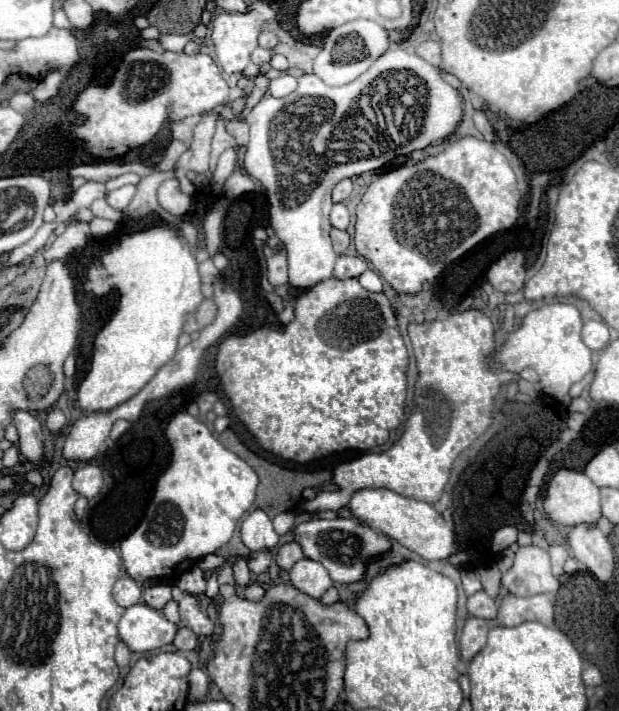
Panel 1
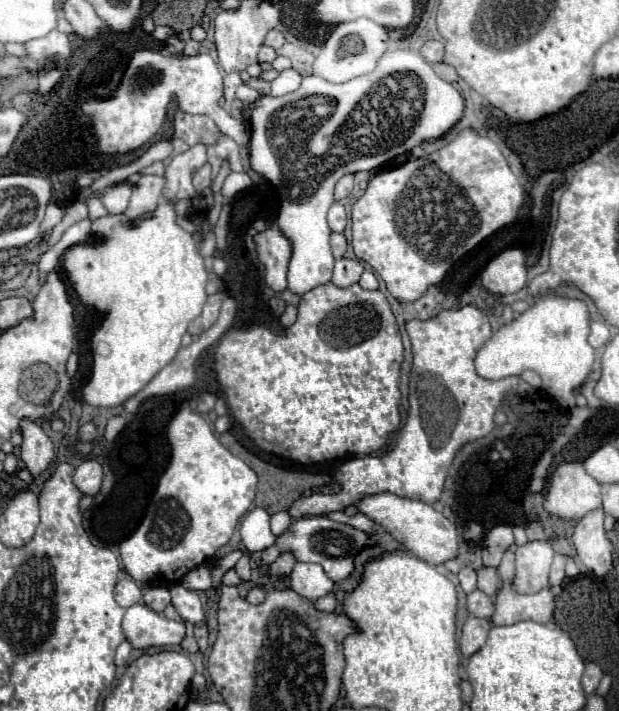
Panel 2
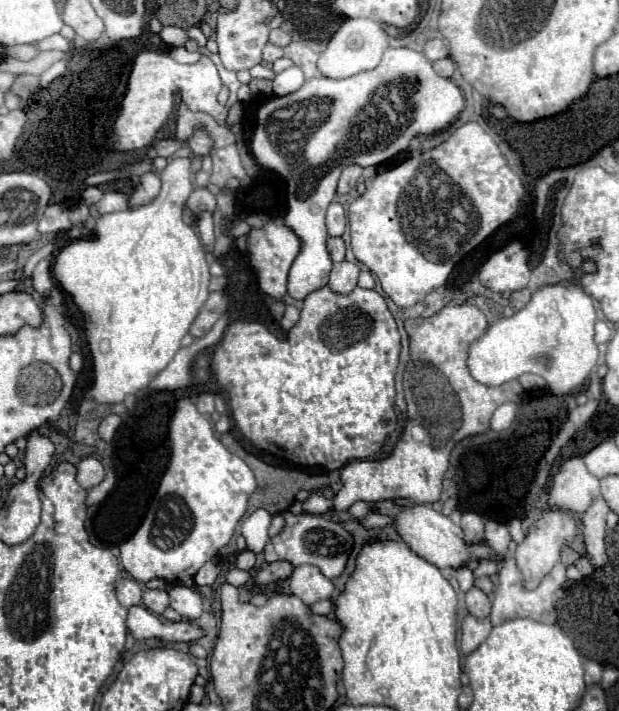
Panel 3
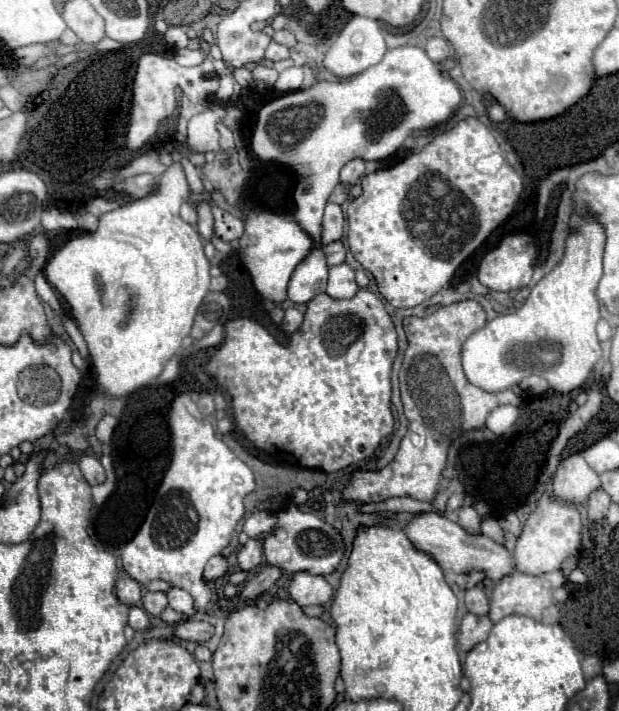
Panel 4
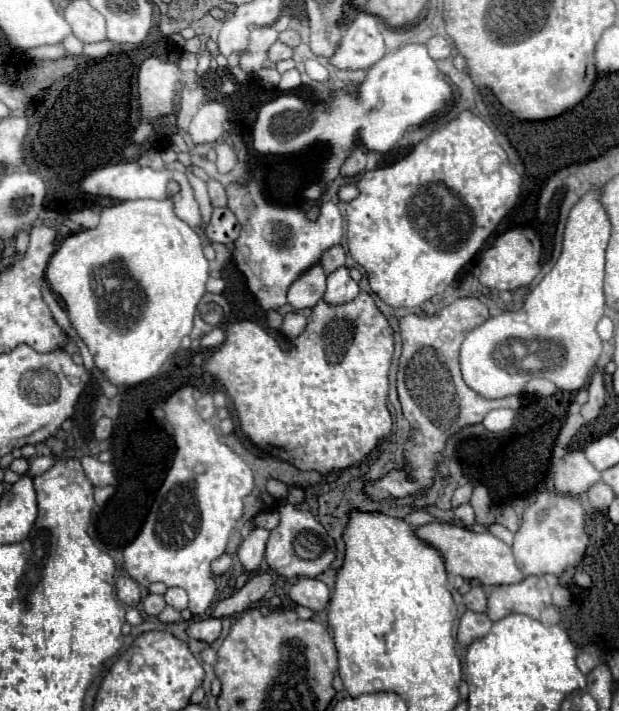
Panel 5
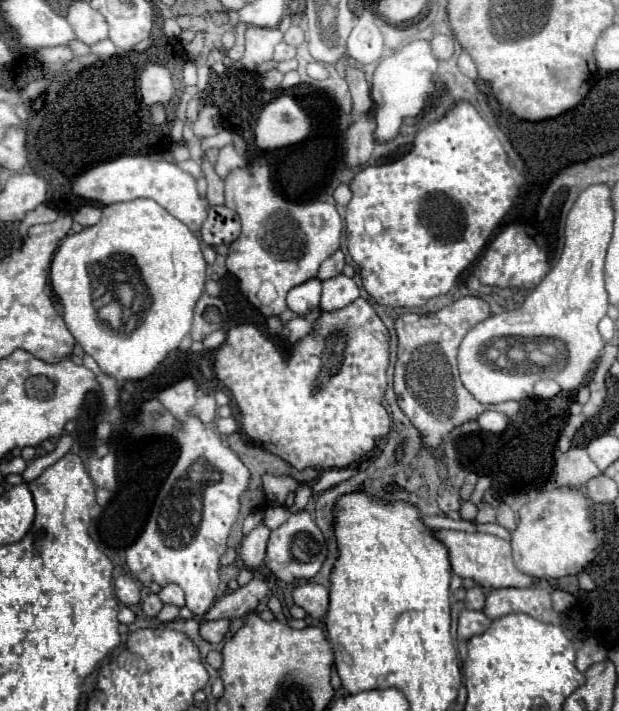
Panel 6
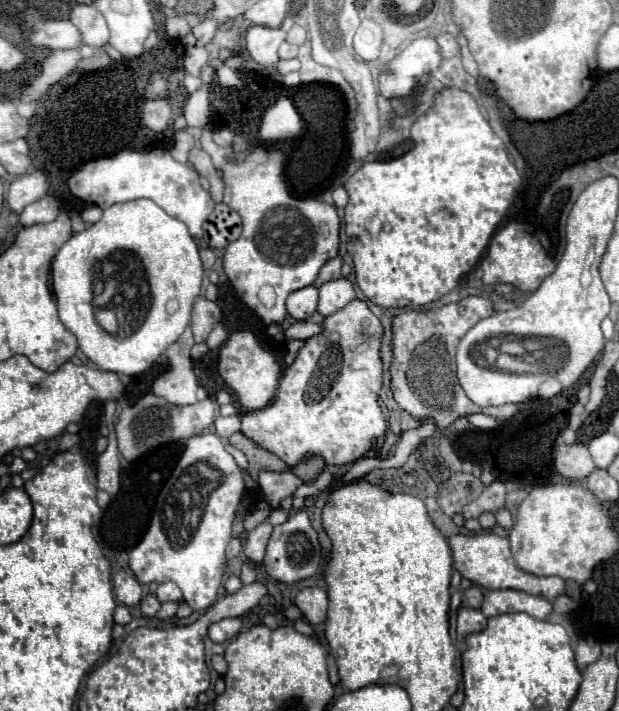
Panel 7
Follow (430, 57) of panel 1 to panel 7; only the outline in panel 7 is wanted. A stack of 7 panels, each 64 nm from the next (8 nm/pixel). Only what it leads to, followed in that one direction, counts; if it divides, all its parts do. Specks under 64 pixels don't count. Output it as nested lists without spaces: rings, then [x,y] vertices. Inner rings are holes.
[[[440,34],[436,40],[440,44],[440,50],[442,50],[444,58],[452,58],[452,56],[460,54],[460,44],[458,44],[456,36],[452,36],[452,34]]]

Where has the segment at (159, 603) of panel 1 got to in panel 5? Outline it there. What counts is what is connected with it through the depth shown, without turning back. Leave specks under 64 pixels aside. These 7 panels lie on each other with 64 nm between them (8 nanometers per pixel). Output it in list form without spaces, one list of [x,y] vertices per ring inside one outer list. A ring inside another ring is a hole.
[[[148,594],[146,600],[144,600],[144,612],[146,612],[148,616],[158,616],[158,614],[164,610],[164,606],[166,606],[166,602],[164,602],[164,598],[158,596],[158,594]]]

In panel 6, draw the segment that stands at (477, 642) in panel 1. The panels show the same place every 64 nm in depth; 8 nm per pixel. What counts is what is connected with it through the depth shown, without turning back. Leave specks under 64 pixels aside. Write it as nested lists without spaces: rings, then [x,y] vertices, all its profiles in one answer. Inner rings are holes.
[[[462,610],[458,618],[458,640],[468,640],[476,634],[482,634],[490,624],[490,618],[486,618],[482,612],[476,610]]]

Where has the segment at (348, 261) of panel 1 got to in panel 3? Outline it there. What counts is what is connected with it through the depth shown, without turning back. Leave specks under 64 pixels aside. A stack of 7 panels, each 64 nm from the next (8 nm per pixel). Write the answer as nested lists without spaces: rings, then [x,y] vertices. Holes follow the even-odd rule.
[[[338,262],[330,272],[330,290],[336,294],[350,294],[356,288],[360,268],[354,262]]]

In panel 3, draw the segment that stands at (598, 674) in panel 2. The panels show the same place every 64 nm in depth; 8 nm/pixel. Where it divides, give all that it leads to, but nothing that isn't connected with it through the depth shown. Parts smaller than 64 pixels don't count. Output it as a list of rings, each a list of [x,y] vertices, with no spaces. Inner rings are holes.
[[[588,660],[586,666],[584,666],[584,670],[586,670],[586,674],[584,674],[584,682],[586,684],[600,682],[600,678],[602,678],[602,666],[596,660]]]

